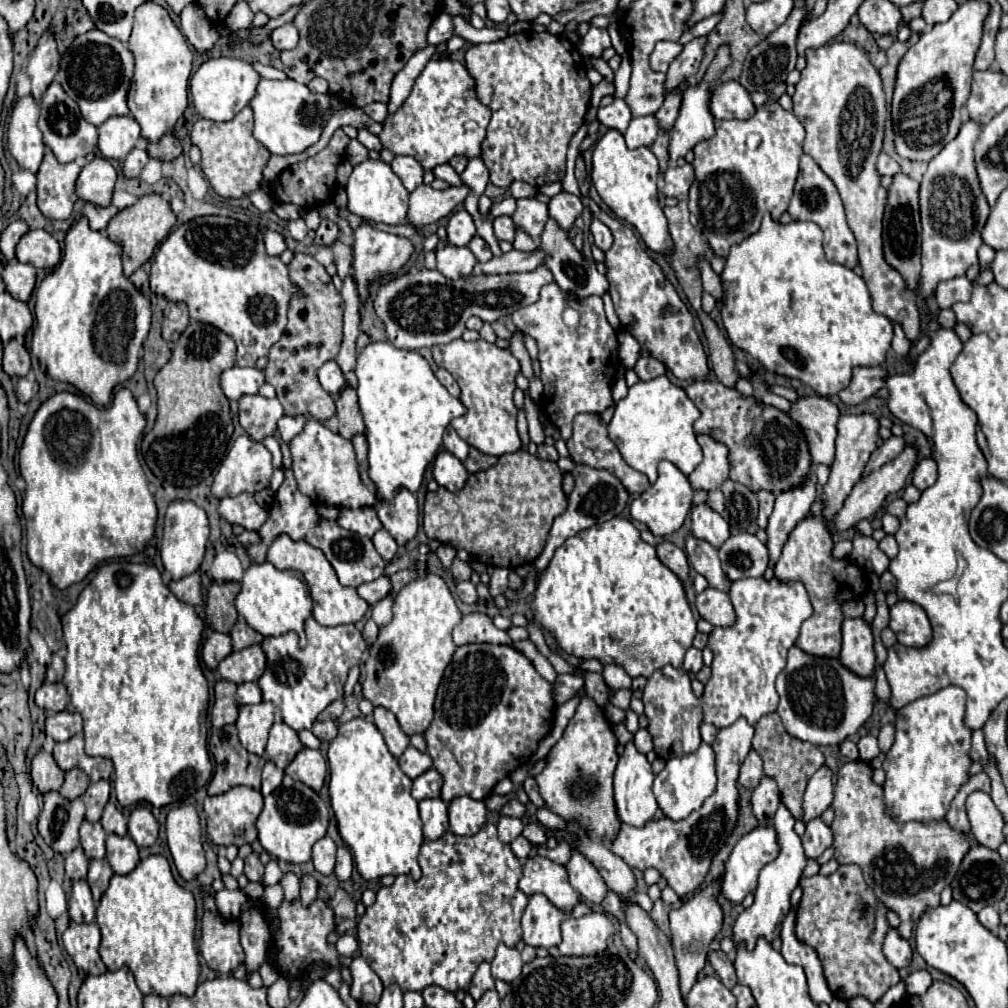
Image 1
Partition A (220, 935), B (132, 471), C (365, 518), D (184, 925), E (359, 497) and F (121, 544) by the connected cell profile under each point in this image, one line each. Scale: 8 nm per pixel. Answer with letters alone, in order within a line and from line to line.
A
B F
C
D
E

